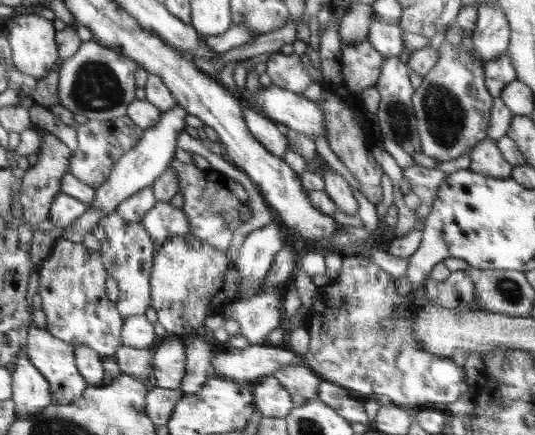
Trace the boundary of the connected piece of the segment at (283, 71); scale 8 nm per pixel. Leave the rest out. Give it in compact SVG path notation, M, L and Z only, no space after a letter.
M279 51L270 55L266 61L265 73L273 85L302 95L302 91L314 82L299 55L284 55Z

